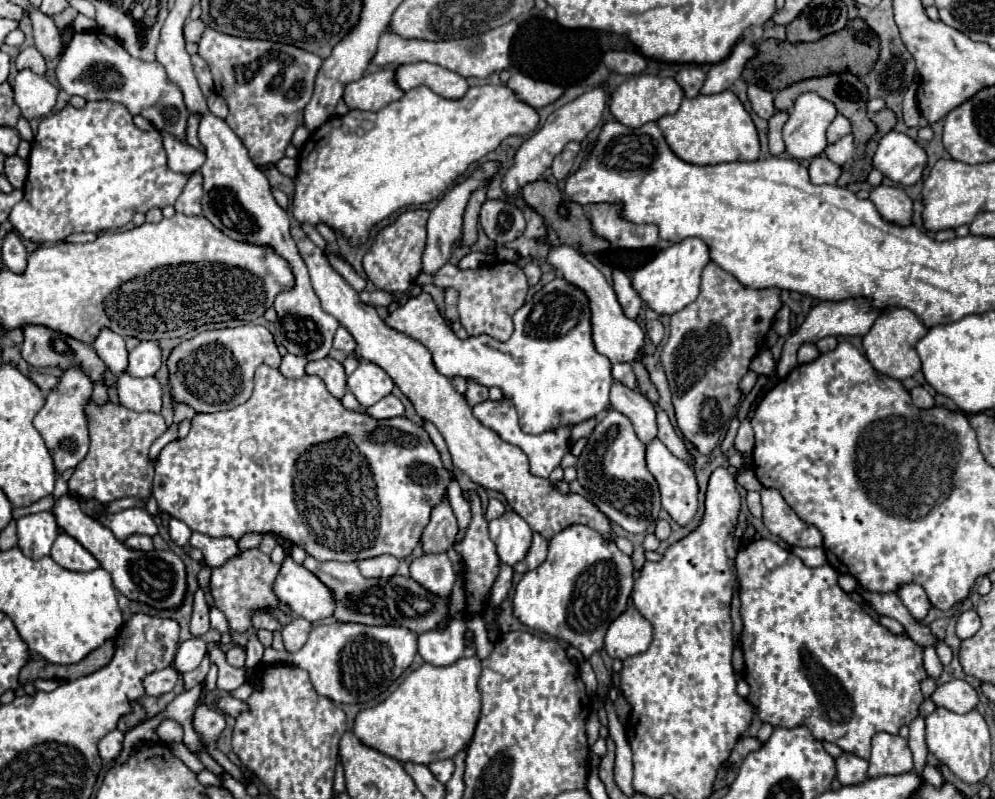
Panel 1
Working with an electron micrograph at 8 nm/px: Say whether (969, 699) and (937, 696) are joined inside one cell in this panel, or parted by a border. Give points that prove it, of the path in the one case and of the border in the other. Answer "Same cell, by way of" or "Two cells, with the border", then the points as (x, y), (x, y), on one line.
Same cell, by way of (959, 697)

